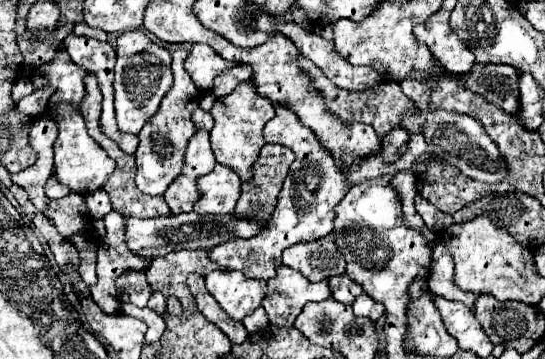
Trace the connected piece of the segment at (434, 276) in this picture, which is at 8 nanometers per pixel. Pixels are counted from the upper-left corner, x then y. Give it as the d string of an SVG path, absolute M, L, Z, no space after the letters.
M439 241L433 247L429 285L435 285L435 289L439 289L439 295L443 293L443 297L457 299L457 301L465 303L467 307L473 307L473 303L477 299L477 295L471 295L467 291L461 291L459 287L453 287L453 259Z

